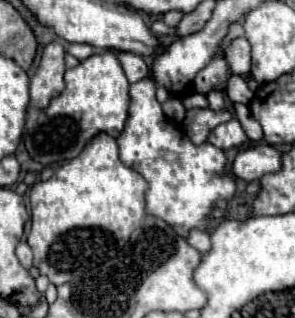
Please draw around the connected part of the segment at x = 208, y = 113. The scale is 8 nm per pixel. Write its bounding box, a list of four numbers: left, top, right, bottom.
[184,108,234,144]

